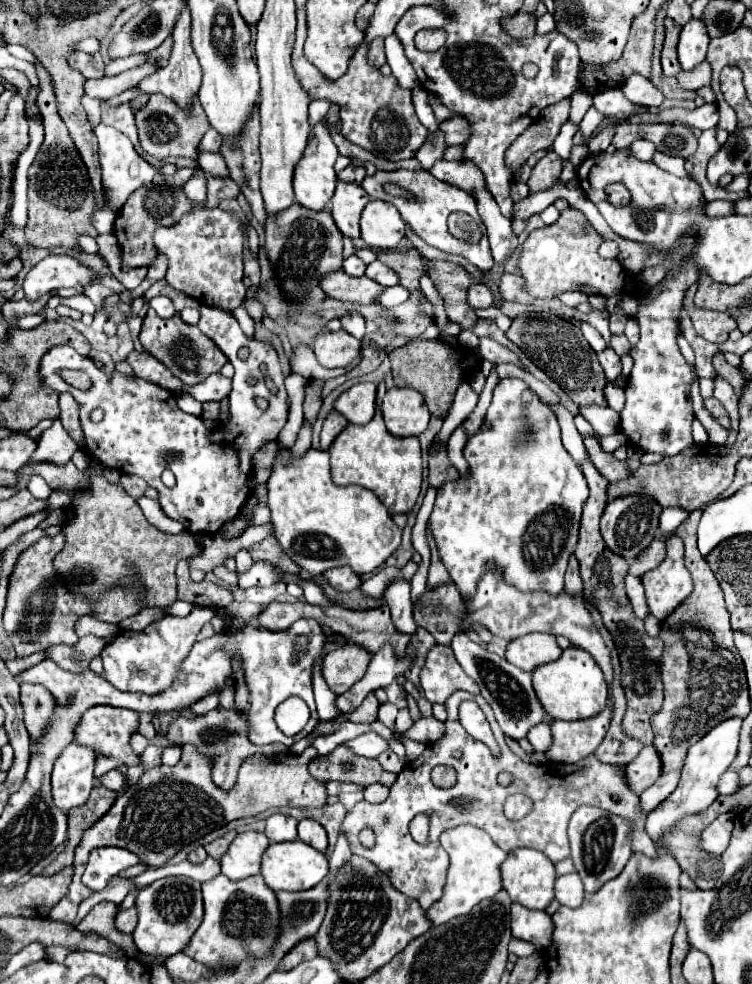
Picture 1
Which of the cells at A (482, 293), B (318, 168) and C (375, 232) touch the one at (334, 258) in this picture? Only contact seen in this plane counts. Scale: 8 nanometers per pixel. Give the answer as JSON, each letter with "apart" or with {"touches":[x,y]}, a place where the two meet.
{"A":"apart","B":{"touches":[308,207]},"C":"apart"}

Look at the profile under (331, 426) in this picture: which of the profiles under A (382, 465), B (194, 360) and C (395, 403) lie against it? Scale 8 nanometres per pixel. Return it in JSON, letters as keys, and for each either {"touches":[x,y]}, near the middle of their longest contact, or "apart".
{"A":{"touches":[336,437]},"B":"apart","C":"apart"}

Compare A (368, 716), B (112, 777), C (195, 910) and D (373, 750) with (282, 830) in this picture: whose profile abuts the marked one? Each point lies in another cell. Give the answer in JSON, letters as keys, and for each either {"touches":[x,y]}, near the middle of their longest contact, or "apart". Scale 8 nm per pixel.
{"A":"apart","B":"apart","C":"apart","D":"apart"}

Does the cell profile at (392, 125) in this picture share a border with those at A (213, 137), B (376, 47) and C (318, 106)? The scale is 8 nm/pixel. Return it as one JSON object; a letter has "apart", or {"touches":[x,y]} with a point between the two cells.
{"A":"apart","B":{"touches":[368,59]},"C":{"touches":[324,98]}}

